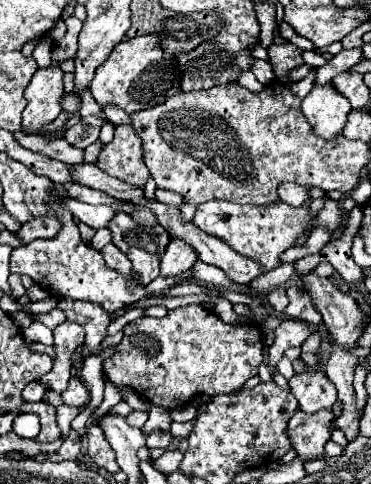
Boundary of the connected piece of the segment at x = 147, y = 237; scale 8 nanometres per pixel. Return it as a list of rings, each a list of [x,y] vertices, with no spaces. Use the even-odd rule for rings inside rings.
[[[119,212],[107,226],[113,232],[113,244],[125,250],[141,284],[149,284],[159,276],[159,262],[169,244],[163,226],[139,226],[125,212]]]

